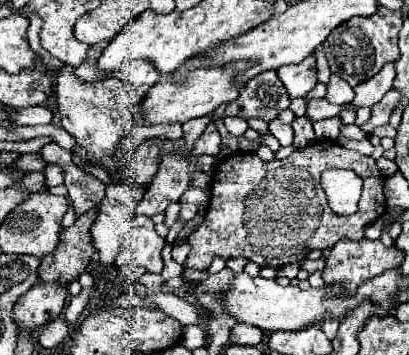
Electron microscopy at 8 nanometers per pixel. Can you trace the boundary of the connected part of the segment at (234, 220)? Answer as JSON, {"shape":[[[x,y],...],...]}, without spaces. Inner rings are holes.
{"shape":[[[317,141],[317,149],[305,147],[293,151],[293,155],[283,161],[273,159],[269,163],[261,161],[255,153],[233,153],[215,168],[205,223],[189,235],[187,241],[191,245],[191,253],[183,267],[207,271],[215,257],[243,257],[253,261],[249,227],[245,227],[245,223],[253,223],[253,219],[261,219],[261,215],[281,215],[281,227],[289,227],[289,231],[285,231],[285,255],[265,255],[265,267],[283,267],[305,259],[305,255],[313,249],[331,249],[341,235],[349,235],[349,239],[359,241],[365,237],[365,227],[387,209],[383,185],[385,177],[379,173],[371,157],[345,149],[337,143]],[[325,169],[351,169],[363,179],[363,197],[359,199],[357,213],[337,217],[329,209],[327,197],[319,183]]]}

